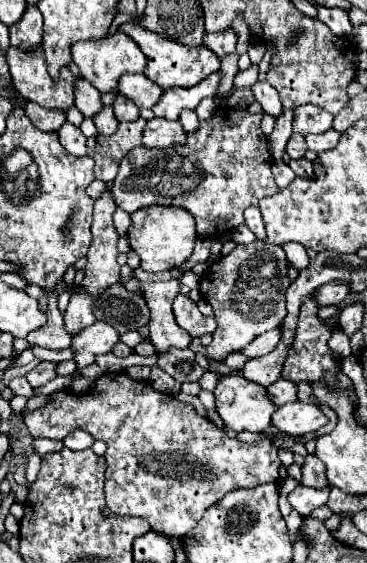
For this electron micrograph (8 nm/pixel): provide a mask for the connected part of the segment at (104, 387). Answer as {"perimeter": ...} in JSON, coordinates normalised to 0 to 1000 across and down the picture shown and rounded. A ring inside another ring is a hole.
{"perimeter":[[[297,663],[259,677],[259,687],[237,702],[204,702],[188,694],[144,698],[139,716],[84,730],[63,741],[79,769],[106,780],[177,780],[193,766],[226,762],[259,780],[292,787],[292,837],[286,837],[286,915],[368,915],[395,918],[411,940],[460,954],[493,957],[542,929],[553,911],[591,893],[613,876],[646,865],[700,865],[711,858],[744,858],[760,851],[760,812],[744,780],[722,776],[689,787],[662,787],[646,776],[619,776],[575,748],[548,741],[526,719],[493,716],[455,698],[422,694],[401,677],[368,677],[341,663]]]}

